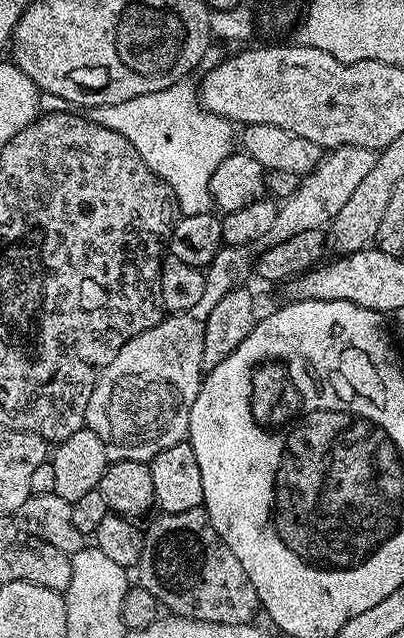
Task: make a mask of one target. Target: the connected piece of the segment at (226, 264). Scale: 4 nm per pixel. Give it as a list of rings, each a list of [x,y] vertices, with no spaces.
[[[338,146],[330,149],[328,153],[321,159],[321,163],[317,165],[309,174],[304,175],[300,179],[297,189],[287,196],[277,207],[277,215],[271,224],[270,230],[263,232],[263,236],[259,236],[259,240],[248,242],[246,246],[227,246],[222,245],[220,252],[215,256],[215,260],[205,270],[205,283],[203,284],[203,297],[199,299],[199,304],[195,304],[195,308],[187,308],[178,314],[169,314],[162,317],[161,323],[155,328],[147,328],[147,332],[139,332],[139,336],[135,336],[131,340],[127,340],[127,344],[123,344],[123,348],[119,348],[119,352],[115,356],[115,360],[111,360],[111,364],[105,366],[105,370],[97,378],[95,388],[91,392],[91,400],[87,400],[87,412],[85,413],[85,426],[91,432],[95,432],[95,436],[99,436],[102,441],[105,455],[110,460],[122,462],[123,460],[135,460],[136,462],[150,463],[159,452],[163,452],[163,448],[171,448],[171,444],[179,444],[186,441],[189,432],[189,417],[191,416],[191,404],[195,404],[195,396],[201,387],[203,371],[201,369],[201,360],[203,358],[203,332],[207,328],[207,316],[211,316],[211,311],[215,309],[215,304],[219,304],[219,300],[223,300],[223,296],[227,296],[227,292],[232,290],[240,290],[246,285],[245,282],[255,274],[257,258],[263,252],[267,252],[267,248],[271,248],[275,244],[283,244],[283,240],[291,240],[291,236],[296,236],[299,232],[307,232],[308,230],[320,230],[328,227],[332,223],[335,216],[339,216],[339,208],[343,208],[343,204],[347,204],[347,200],[351,200],[351,195],[355,193],[355,187],[367,177],[367,172],[371,172],[371,168],[375,168],[375,160],[377,154],[372,150],[363,148],[362,146]]]

